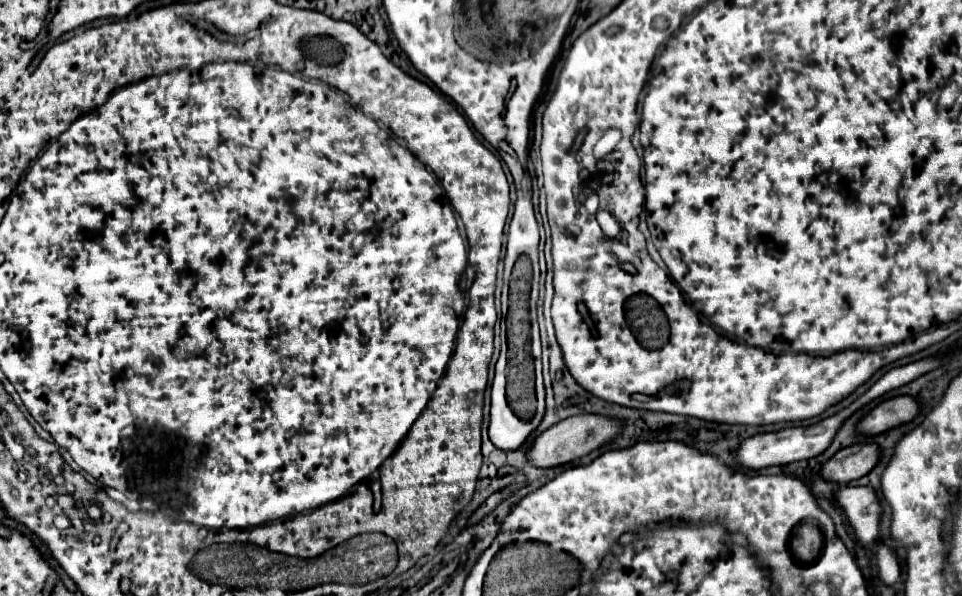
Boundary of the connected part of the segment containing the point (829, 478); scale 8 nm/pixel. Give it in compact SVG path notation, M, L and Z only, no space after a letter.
M853 444L849 448L839 450L831 460L827 460L819 474L825 482L831 484L849 484L865 476L879 458L879 450L875 444Z

